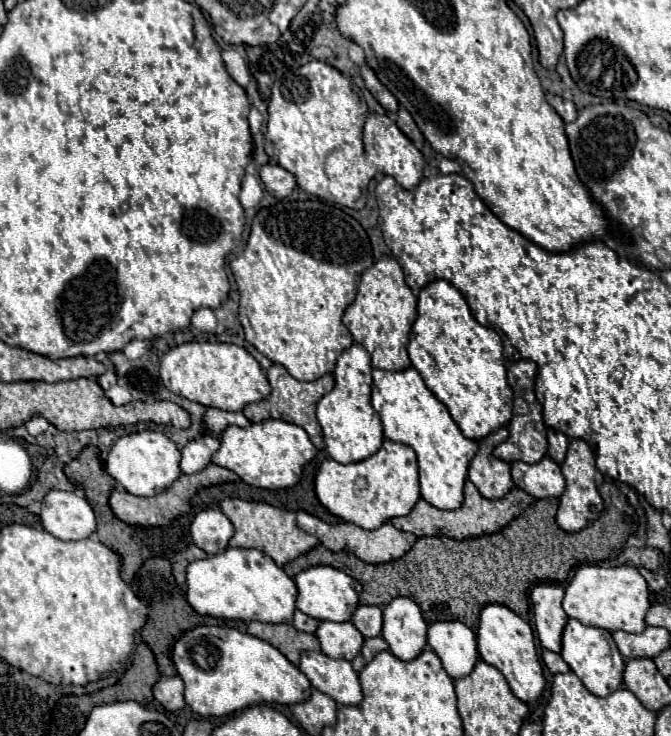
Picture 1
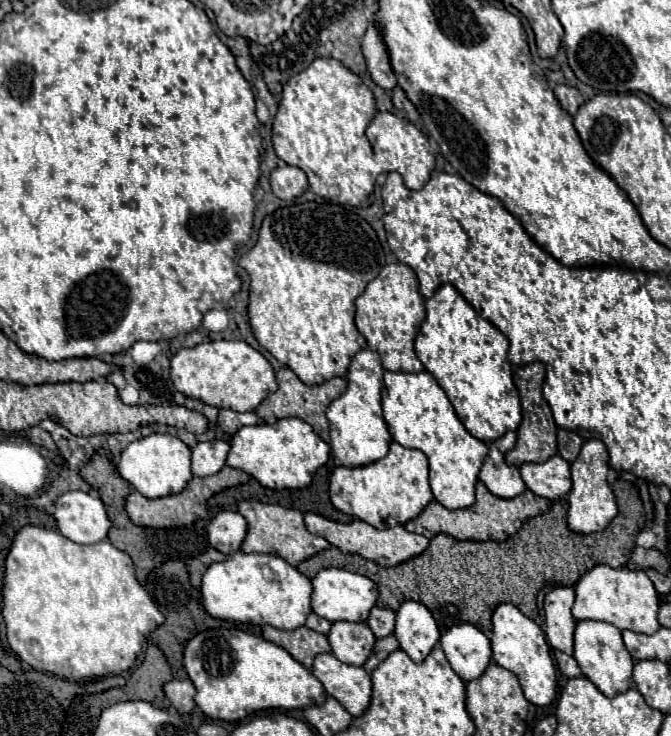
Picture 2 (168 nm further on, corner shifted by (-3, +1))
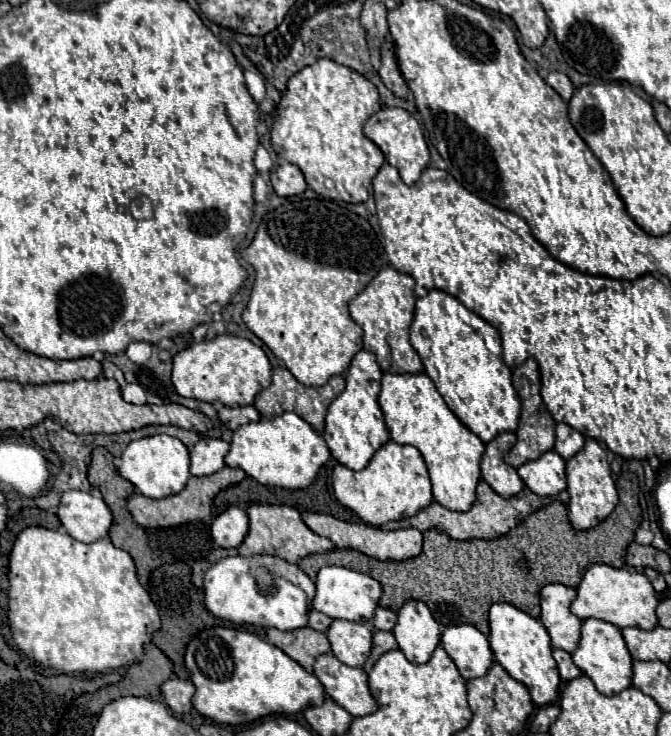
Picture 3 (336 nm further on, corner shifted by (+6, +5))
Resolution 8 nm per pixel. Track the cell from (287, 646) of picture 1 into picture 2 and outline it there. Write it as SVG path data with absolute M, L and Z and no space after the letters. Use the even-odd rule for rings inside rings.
M263 626L263 638L287 650L305 668L313 666L313 658L317 654L331 650L327 636L309 630L307 626L299 626L295 630L279 630L273 626Z

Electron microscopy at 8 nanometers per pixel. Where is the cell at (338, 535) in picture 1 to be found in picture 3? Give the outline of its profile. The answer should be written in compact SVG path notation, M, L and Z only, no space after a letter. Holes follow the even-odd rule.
M302 512L302 520L306 522L306 526L310 530L314 530L320 536L330 538L338 548L352 548L358 550L370 558L382 560L382 562L390 562L390 560L408 560L414 558L422 552L422 532L416 528L408 528L408 530L394 530L394 532L384 532L378 530L374 526L368 524L352 524L352 522L342 522L334 516L328 514L318 514L318 512Z

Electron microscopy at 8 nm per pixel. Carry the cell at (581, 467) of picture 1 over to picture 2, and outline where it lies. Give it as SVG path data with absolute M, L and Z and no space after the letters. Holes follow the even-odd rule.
M587 440L577 456L577 460L571 464L571 478L573 488L567 496L569 500L569 512L567 512L567 526L573 532L579 534L591 534L603 530L615 516L617 516L617 504L615 496L607 484L607 472L609 472L609 456L605 450L605 444L601 440Z

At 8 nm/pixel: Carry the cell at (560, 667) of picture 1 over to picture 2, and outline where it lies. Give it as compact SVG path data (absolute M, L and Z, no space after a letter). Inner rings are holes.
M555 650L555 660L557 660L557 666L559 666L559 670L561 670L561 674L565 678L577 678L577 676L581 676L581 670L579 670L577 662L573 660L573 656L567 656L567 654Z

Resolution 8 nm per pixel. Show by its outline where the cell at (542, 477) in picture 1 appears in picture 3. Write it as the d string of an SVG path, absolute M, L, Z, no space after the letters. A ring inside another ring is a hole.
M554 450L542 454L538 460L522 464L518 474L538 496L554 496L566 488L564 458L560 458Z

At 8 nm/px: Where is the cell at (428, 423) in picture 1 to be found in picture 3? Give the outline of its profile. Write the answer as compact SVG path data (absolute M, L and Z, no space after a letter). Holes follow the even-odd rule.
M390 374L382 378L380 408L384 420L398 444L416 446L428 466L434 500L448 510L470 510L476 500L476 486L480 480L480 458L486 450L484 442L470 432L446 406L434 382L426 374Z

